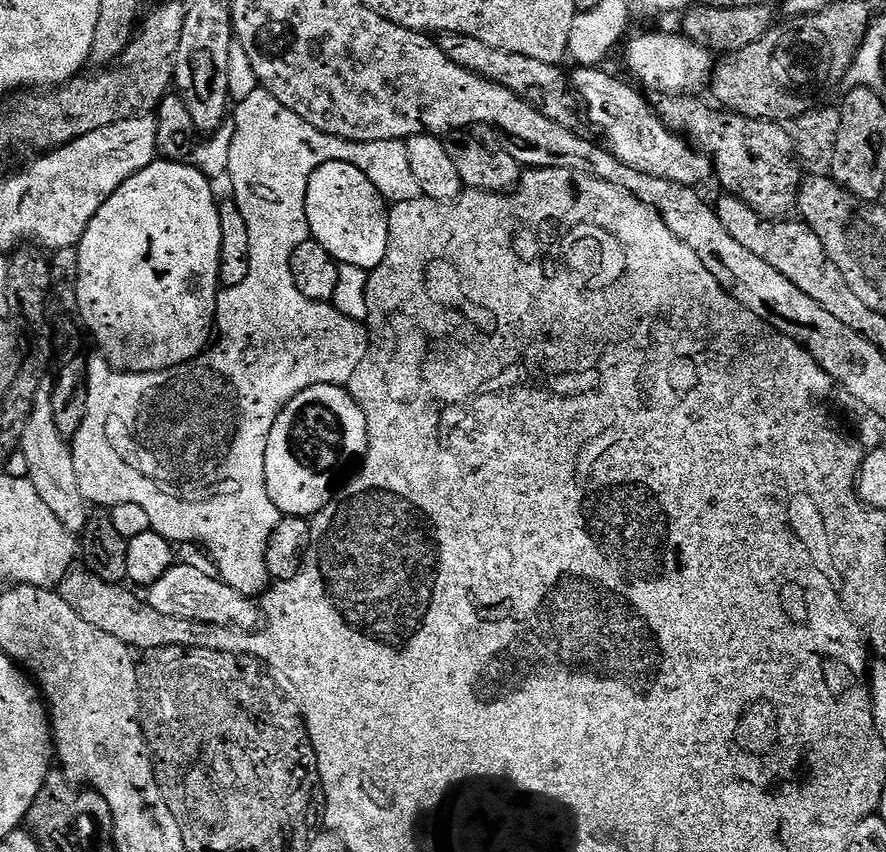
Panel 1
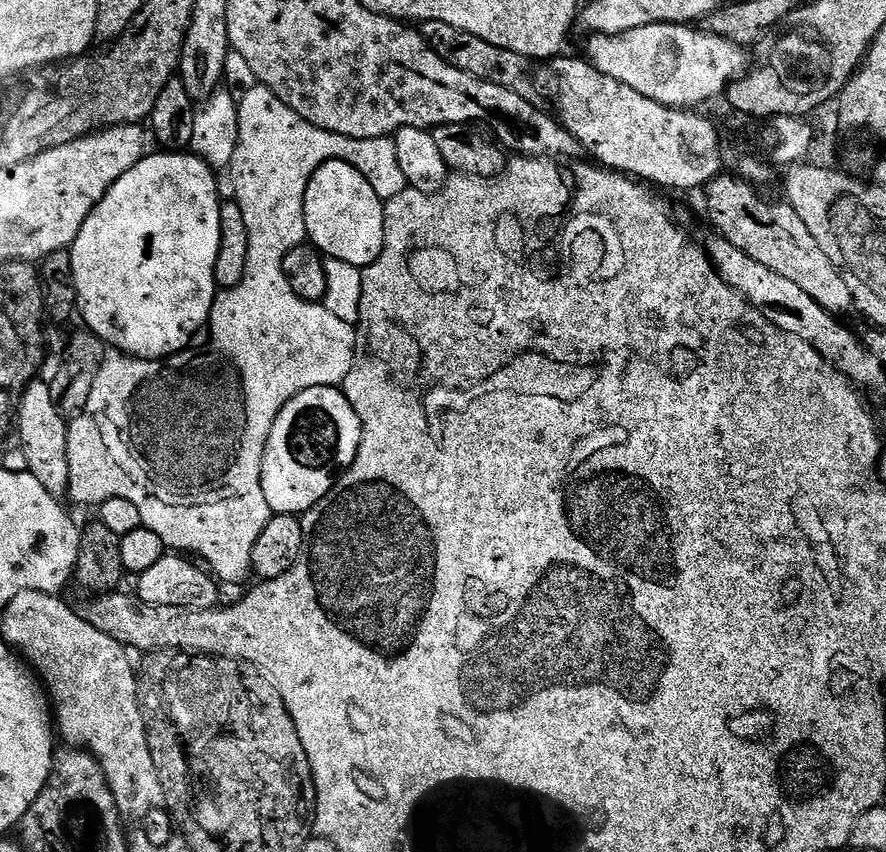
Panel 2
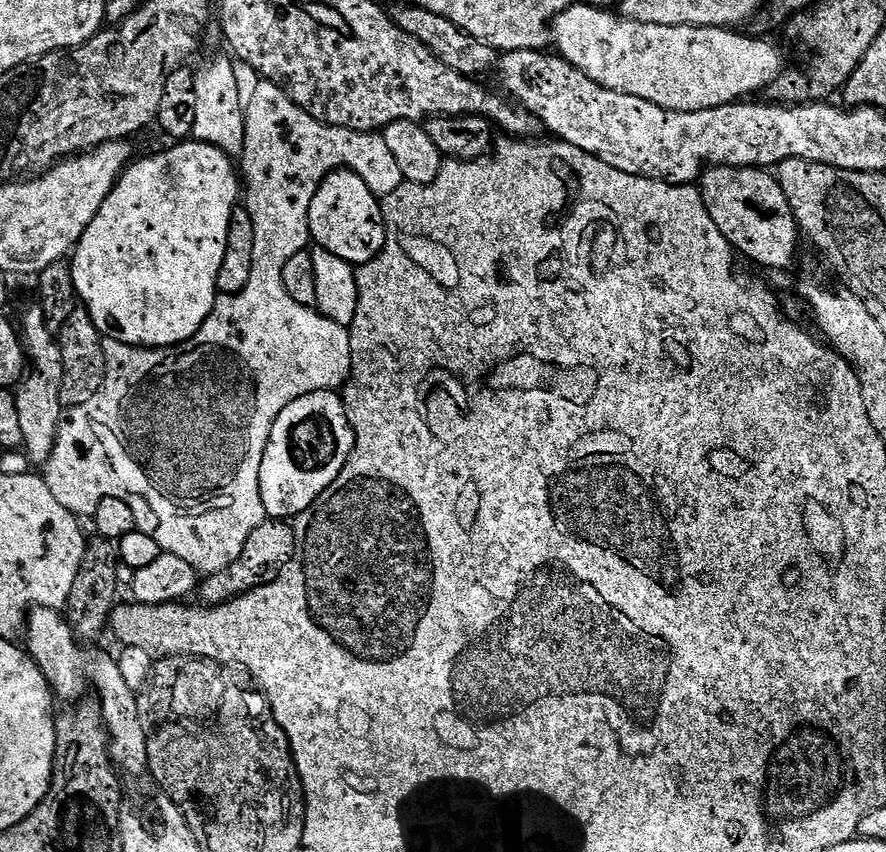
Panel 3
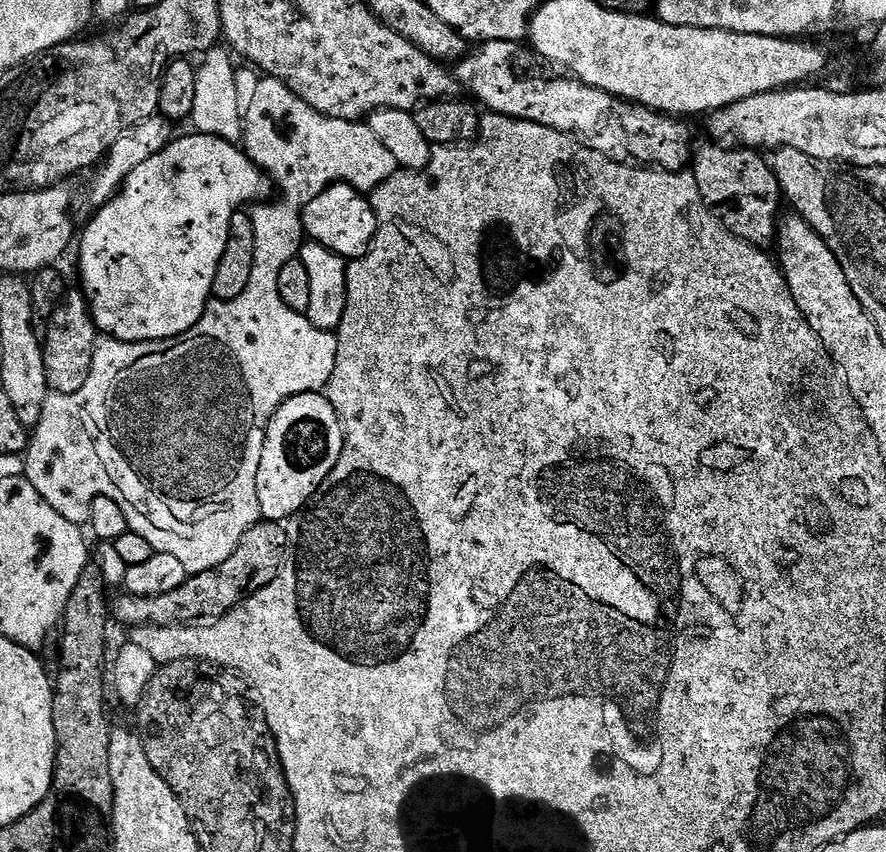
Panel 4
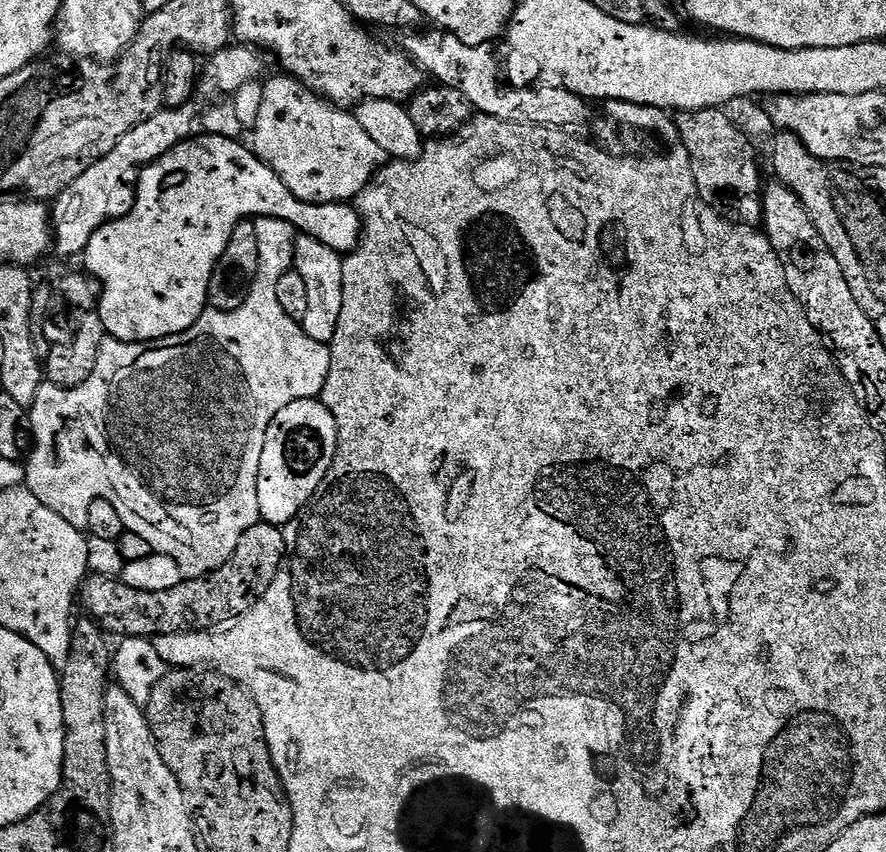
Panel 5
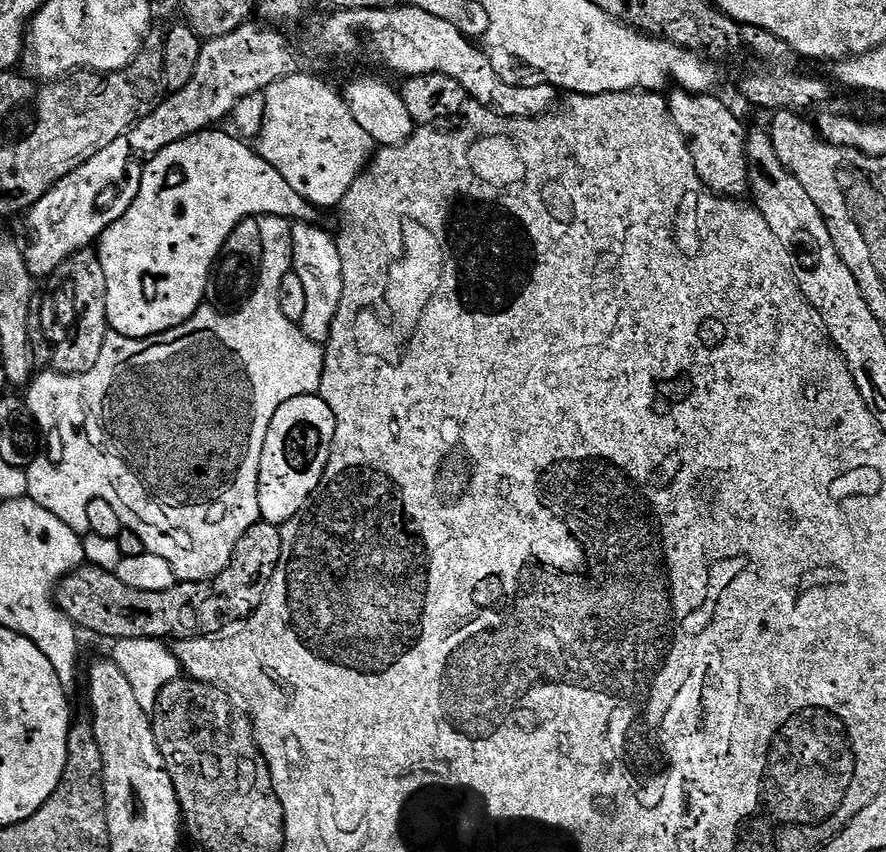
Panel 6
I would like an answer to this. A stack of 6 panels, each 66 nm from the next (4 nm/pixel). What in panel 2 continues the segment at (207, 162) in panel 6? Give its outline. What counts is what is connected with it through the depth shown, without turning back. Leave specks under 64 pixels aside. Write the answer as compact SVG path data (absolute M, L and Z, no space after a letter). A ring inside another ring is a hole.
M160 150L157 156L145 155L133 168L126 170L114 186L110 186L107 194L100 199L98 206L82 222L82 230L78 230L78 238L70 249L72 254L72 286L76 289L76 302L79 315L84 315L87 331L103 340L109 349L124 353L125 356L137 356L143 360L166 360L175 357L196 335L205 331L208 315L212 312L212 303L216 301L216 279L214 278L214 262L218 262L218 246L220 245L220 206L222 195L216 185L217 173L202 157L188 150ZM345 160L326 162L320 167L318 179L308 189L308 240L329 260L350 262L350 266L361 270L368 268L384 249L384 205L385 201L374 194L374 186L370 186L370 182L366 182L364 175L354 166L350 166Z

